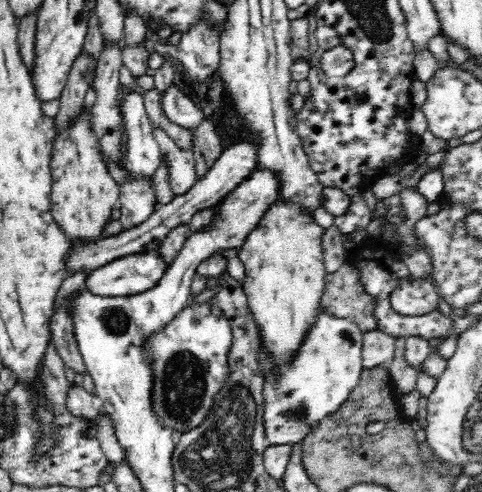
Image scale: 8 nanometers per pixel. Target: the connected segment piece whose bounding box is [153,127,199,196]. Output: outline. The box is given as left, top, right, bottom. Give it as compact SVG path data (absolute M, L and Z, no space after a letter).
M154 127L153 137L159 144L162 160L168 167L169 184L172 193L185 194L199 180L196 157L190 148L178 146L166 131Z

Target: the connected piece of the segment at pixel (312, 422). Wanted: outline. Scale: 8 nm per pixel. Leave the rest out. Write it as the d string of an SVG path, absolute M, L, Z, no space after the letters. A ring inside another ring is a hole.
M319 305L315 324L306 330L300 348L296 348L290 360L281 362L263 342L249 306L248 311L258 341L256 371L262 377L264 437L270 447L301 443L320 421L338 411L357 387L365 369L361 357L363 333L352 320L334 317L325 306Z

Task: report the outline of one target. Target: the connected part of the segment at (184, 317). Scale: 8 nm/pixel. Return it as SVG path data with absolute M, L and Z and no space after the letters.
M191 301L189 306L184 307L176 316L172 323L168 324L164 330L157 332L147 348L153 354L154 386L153 405L156 416L159 416L168 428L174 430L176 435L188 432L188 429L202 424L206 414L212 408L212 400L216 392L223 387L228 378L228 350L232 342L232 331L228 320L220 309L210 307L208 301L203 303Z

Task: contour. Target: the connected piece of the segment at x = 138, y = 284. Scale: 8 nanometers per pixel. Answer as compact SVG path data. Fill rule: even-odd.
M157 251L132 254L94 268L87 274L85 286L90 293L96 296L132 296L154 288L166 271L164 260Z

